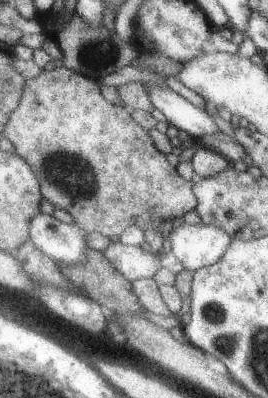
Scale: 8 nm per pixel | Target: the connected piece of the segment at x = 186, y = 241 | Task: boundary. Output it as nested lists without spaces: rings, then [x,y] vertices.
[[[186,223],[174,234],[174,252],[190,270],[198,272],[219,263],[234,239],[227,230],[216,225]]]

